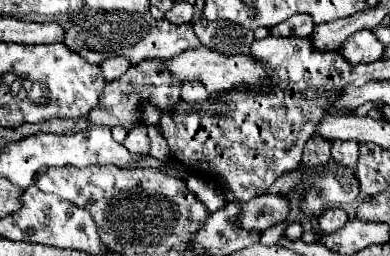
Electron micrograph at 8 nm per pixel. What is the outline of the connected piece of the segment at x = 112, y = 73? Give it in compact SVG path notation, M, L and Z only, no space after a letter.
M112 56L110 60L102 62L102 72L108 80L120 78L128 68L130 68L130 60L126 60L124 56Z

